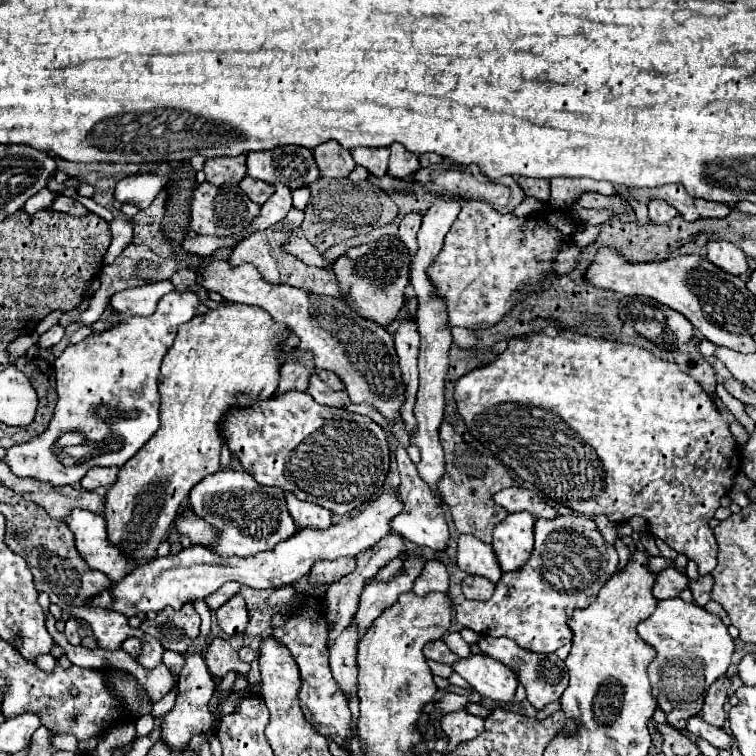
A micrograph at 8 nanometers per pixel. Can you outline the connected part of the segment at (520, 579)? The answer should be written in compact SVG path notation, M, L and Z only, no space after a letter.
M557 516L553 520L537 520L534 547L523 570L503 574L495 586L495 594L487 602L461 602L455 606L455 618L463 628L487 636L507 636L521 648L549 654L571 642L567 620L579 606L589 606L601 586L617 570L619 558L613 546L607 546L593 520L585 516Z

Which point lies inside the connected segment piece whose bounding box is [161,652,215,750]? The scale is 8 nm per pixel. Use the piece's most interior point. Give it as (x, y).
(190, 715)

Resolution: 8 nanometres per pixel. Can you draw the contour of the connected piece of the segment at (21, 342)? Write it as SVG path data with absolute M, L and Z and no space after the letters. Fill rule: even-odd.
M33 332L33 334L23 334L19 338L15 338L13 342L9 342L9 358L11 362L15 362L19 356L23 356L35 342L37 342L39 334Z

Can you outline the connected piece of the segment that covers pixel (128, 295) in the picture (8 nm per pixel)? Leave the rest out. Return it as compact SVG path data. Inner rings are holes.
M169 280L153 282L149 286L139 288L127 288L111 298L111 310L117 312L123 320L131 316L149 316L155 312L157 302L173 290L173 284Z

